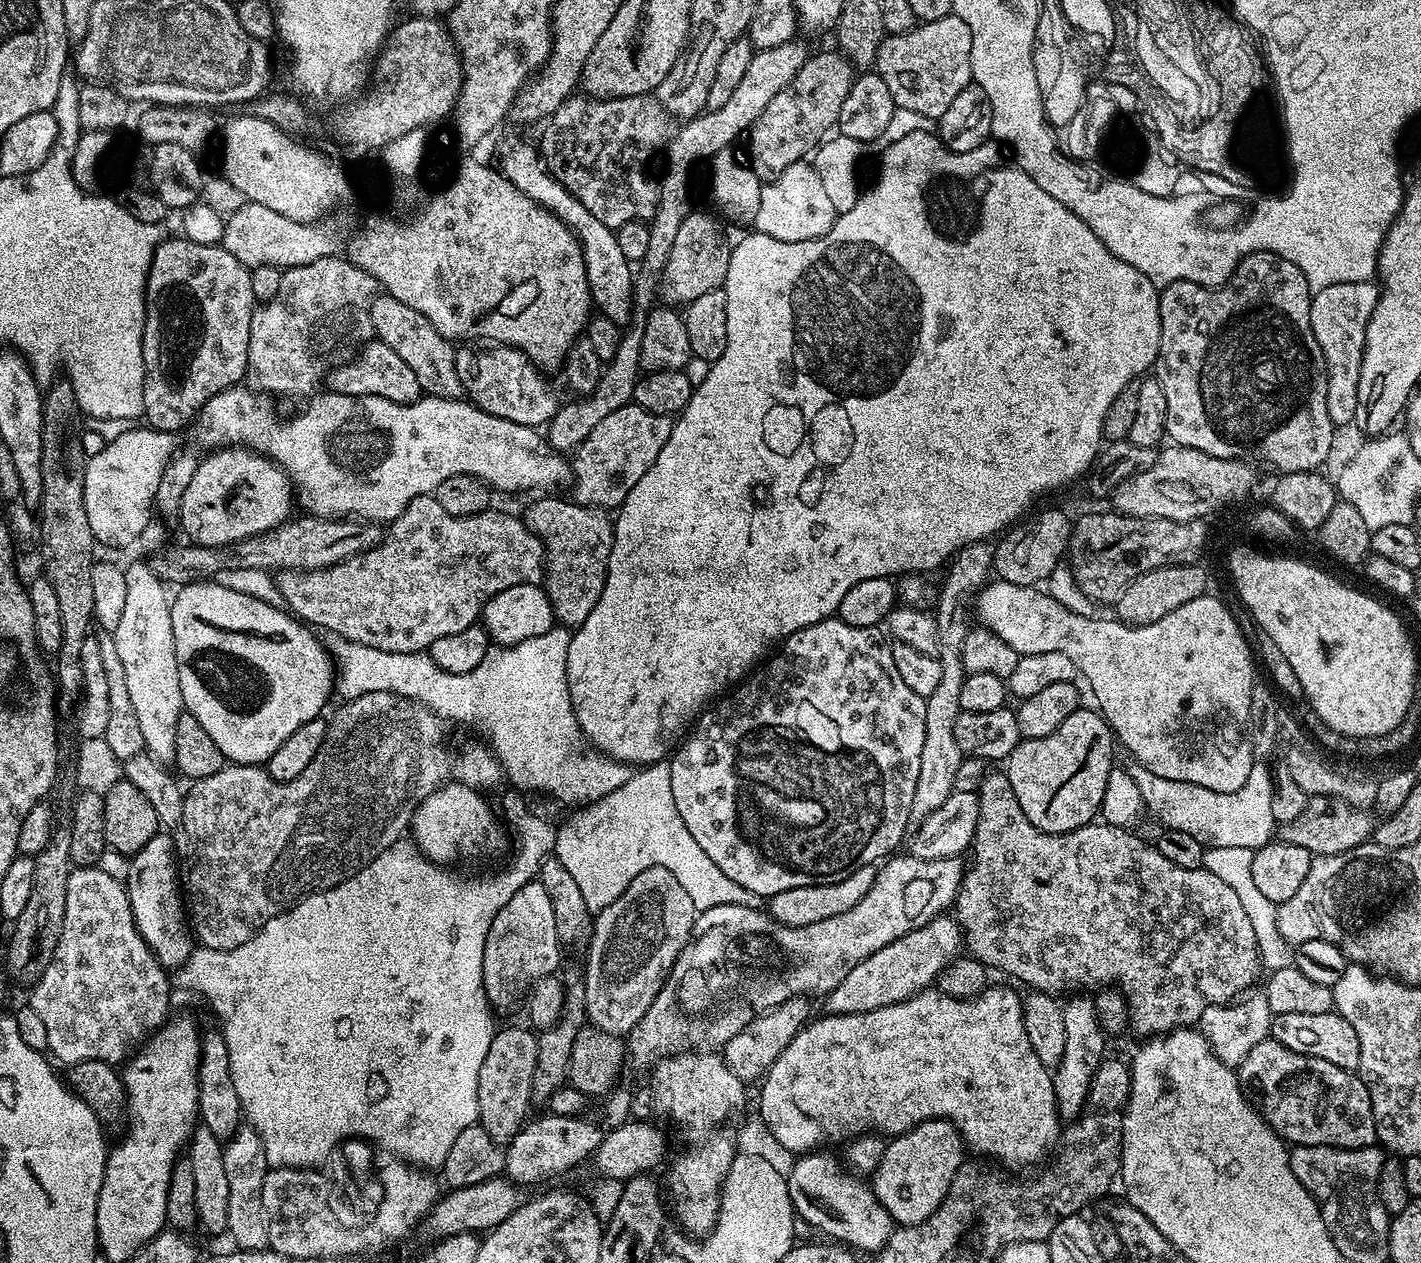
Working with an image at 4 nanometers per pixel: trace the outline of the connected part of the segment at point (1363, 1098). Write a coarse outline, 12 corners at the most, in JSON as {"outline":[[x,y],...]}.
{"outline":[[1271,1038],[1240,1083],[1289,1145],[1370,1148],[1356,1072]]}

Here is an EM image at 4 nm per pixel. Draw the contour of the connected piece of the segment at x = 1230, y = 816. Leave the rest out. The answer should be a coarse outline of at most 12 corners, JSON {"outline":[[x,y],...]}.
{"outline":[[1272,768],[1233,792],[1127,769],[1164,828],[1255,850],[1277,831]]}

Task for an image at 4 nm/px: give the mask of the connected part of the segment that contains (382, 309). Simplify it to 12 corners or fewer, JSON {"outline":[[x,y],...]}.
{"outline":[[387,294],[373,333],[418,374],[425,396],[465,395],[453,341]]}

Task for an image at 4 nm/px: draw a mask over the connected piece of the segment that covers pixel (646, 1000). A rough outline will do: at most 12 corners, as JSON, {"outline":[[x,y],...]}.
{"outline":[[642,870],[599,912],[587,1023],[627,1037],[692,939],[694,902]]}

